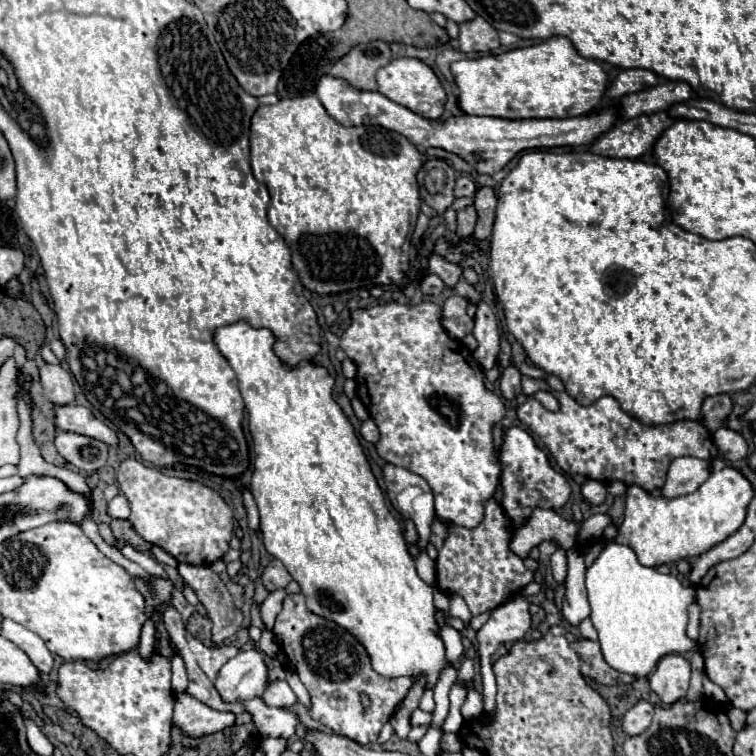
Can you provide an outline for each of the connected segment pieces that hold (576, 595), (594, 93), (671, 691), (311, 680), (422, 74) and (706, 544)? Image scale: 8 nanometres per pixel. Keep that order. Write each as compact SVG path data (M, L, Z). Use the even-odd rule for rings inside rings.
M569 549L569 573L567 573L567 583L565 583L565 601L563 601L563 617L579 627L583 619L589 617L589 601L587 601L587 591L585 591L585 563L583 563L583 553L579 549Z
M551 37L525 49L513 49L501 55L485 55L479 59L463 59L451 63L451 73L459 89L459 109L467 115L499 117L499 119L567 119L579 117L601 105L607 89L605 71L593 61L581 57L567 37Z
M667 655L657 663L655 673L649 677L649 685L665 705L673 705L685 697L689 675L691 667L681 655Z
M301 593L285 597L273 633L291 669L299 675L311 695L309 715L333 733L345 735L361 745L375 743L381 727L391 719L399 703L405 699L413 681L409 677L379 677L379 673L371 669L371 661L363 645L359 645L351 633L333 621L311 613L305 607L305 597ZM361 693L367 693L371 699L369 711L363 711Z
M401 57L401 59L393 59L389 65L379 69L379 73L377 73L377 91L381 95L385 95L387 99L411 109L413 113L417 113L425 119L439 119L441 113L443 113L445 91L439 83L437 75L433 73L433 69L427 67L419 59Z
M733 467L713 471L695 493L673 499L653 495L639 485L629 485L625 494L625 519L613 541L629 545L645 567L699 557L743 525L753 493L751 483Z

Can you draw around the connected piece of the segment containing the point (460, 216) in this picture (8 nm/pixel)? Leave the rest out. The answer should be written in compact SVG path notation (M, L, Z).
M473 205L457 211L457 235L461 235L463 239L471 237L475 221L477 221L477 211Z

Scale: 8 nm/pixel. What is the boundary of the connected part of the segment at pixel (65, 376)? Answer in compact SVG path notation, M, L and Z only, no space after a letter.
M43 365L39 373L41 373L43 393L53 405L75 403L73 375L67 369L63 369L63 365Z

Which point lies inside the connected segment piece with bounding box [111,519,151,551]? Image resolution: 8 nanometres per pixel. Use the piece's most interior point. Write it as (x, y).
(121, 528)

